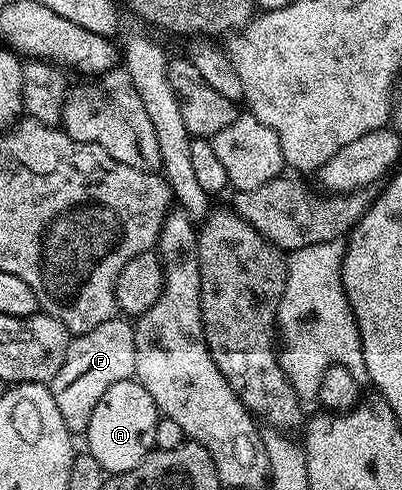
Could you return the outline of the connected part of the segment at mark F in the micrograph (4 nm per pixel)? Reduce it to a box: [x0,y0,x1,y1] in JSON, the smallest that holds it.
[49,319,135,435]

